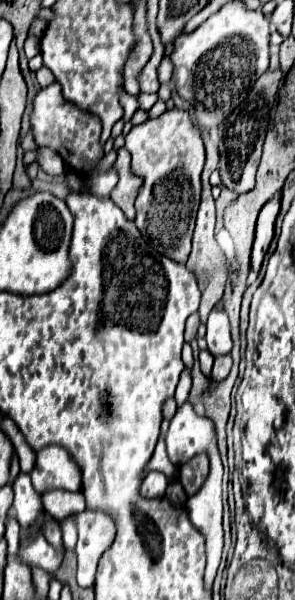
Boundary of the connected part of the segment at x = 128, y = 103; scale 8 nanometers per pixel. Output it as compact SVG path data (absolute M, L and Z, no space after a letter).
M124 93L124 121L130 121L136 111L138 111L138 99Z

